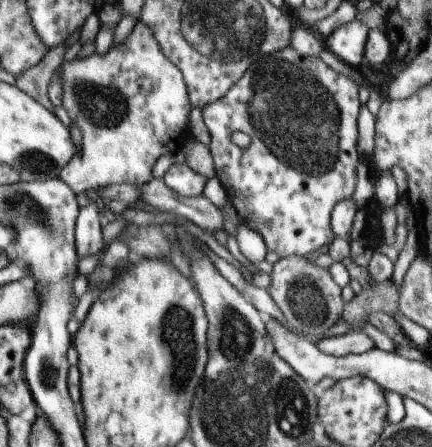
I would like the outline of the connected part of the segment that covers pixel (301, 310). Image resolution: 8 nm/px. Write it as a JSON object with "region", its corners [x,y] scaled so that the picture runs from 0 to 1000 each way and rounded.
{"region":[[[699,570],[650,575],[630,593],[627,631],[616,651],[650,694],[664,725],[701,747],[738,747],[766,734],[787,711],[796,678],[787,662],[789,647],[766,626],[759,604],[729,595]]]}

